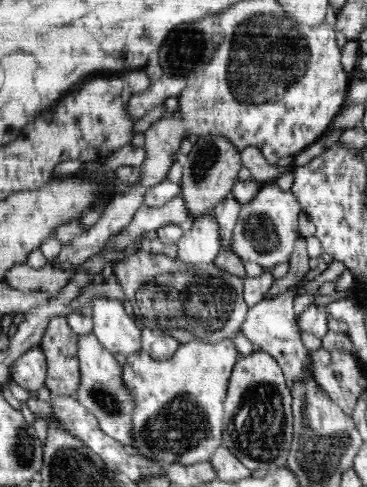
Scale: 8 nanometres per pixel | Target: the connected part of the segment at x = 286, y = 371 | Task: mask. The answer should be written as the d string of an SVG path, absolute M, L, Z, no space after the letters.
M321 267L309 269L299 284L291 287L291 290L281 292L281 294L277 294L271 300L261 300L253 307L249 307L245 320L240 327L240 333L247 340L250 340L256 349L262 349L263 352L270 354L277 361L288 384L295 381L303 381L304 383L304 378L309 375L309 369L306 366L308 350L301 341L301 331L296 323L295 312L292 306L293 301L300 290L299 285L305 284L307 280L315 280L315 277L320 272Z

